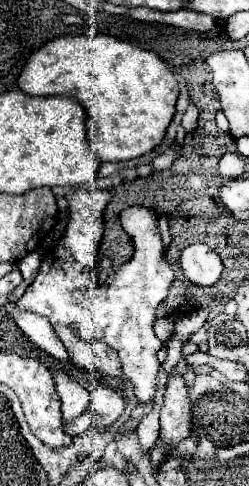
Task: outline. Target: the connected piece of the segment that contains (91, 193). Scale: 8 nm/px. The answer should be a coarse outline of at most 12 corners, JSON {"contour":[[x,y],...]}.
{"contour":[[108,190],[66,194],[70,224],[18,306],[120,354],[152,408],[154,334],[174,272],[150,208],[122,212],[134,256],[90,278]]}

